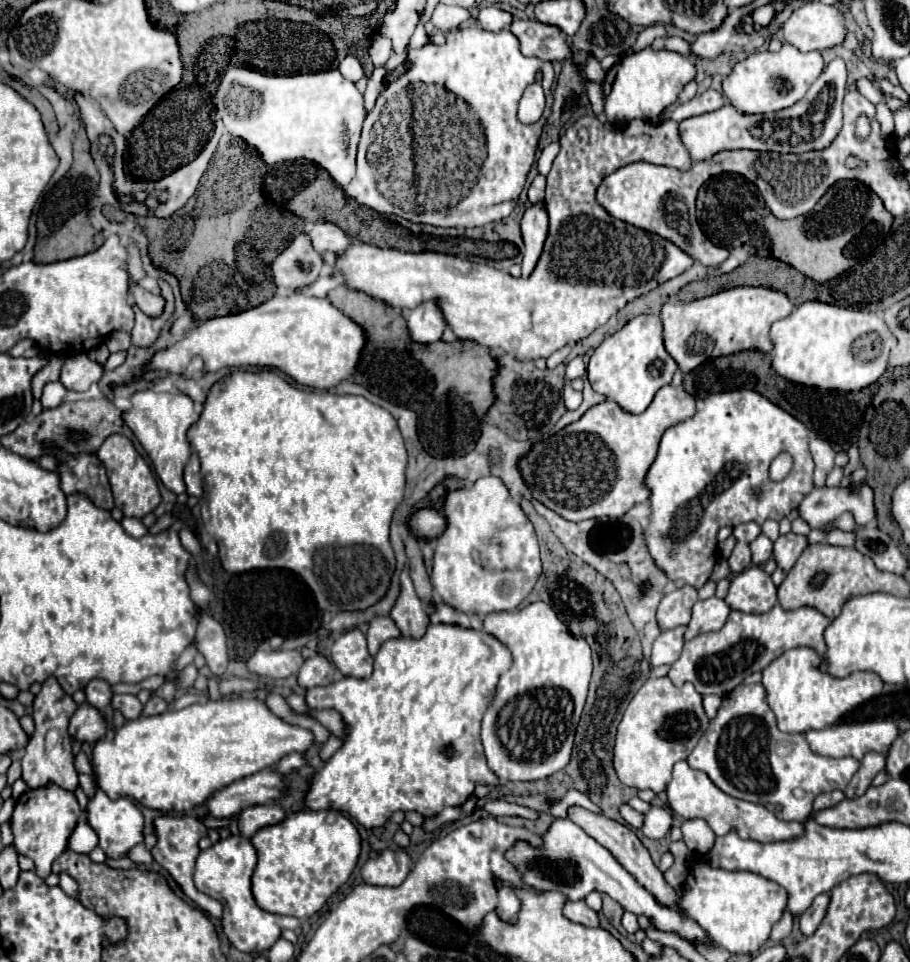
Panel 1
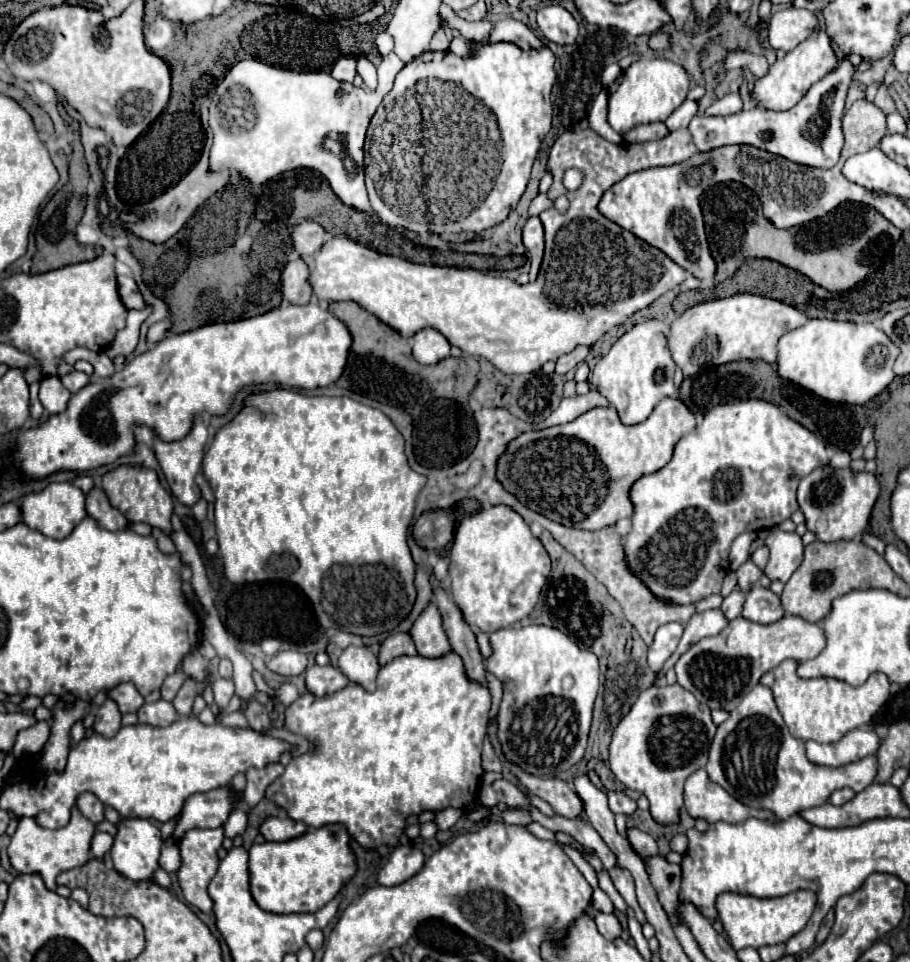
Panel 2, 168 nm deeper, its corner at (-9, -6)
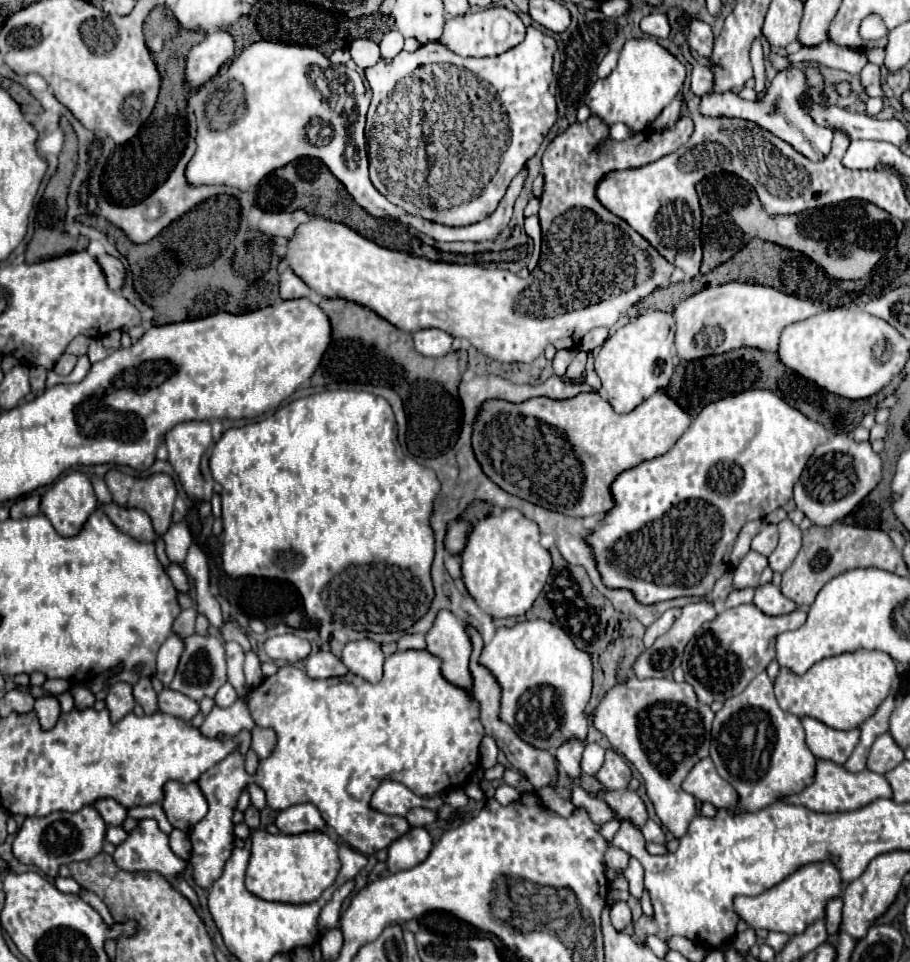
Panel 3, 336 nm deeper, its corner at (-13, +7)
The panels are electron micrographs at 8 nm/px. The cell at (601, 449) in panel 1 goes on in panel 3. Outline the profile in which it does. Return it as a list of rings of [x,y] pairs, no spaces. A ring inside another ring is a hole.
[[[592,391],[580,393],[568,401],[552,401],[546,397],[536,397],[520,405],[486,401],[478,421],[474,423],[472,447],[484,473],[504,491],[550,511],[572,517],[588,517],[596,513],[604,515],[614,507],[610,483],[614,483],[622,471],[668,453],[688,427],[690,415],[686,415],[686,411],[682,411],[682,407],[678,407],[678,403],[674,403],[674,399],[670,399],[664,391],[654,393],[626,415],[616,413],[608,401]]]

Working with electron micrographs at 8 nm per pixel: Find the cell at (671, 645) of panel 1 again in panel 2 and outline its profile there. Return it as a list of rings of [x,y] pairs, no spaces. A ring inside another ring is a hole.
[[[670,622],[658,628],[654,642],[648,648],[648,664],[654,672],[658,672],[658,668],[662,668],[662,664],[670,658],[680,638],[682,638],[682,624],[678,622]]]

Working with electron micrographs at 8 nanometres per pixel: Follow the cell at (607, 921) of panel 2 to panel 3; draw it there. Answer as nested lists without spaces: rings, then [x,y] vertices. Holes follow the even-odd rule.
[[[618,901],[618,903],[614,903],[612,907],[610,907],[610,921],[612,921],[612,925],[618,929],[618,931],[622,931],[632,919],[630,919],[630,909],[628,909],[628,905],[624,903],[624,901]]]

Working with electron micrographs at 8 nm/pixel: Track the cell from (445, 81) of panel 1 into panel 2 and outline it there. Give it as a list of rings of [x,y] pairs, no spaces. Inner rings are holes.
[[[488,44],[486,48],[478,48],[474,56],[462,60],[454,56],[452,52],[424,52],[422,56],[414,58],[410,64],[406,64],[394,80],[392,90],[384,96],[380,102],[376,114],[370,120],[366,144],[364,144],[364,172],[366,172],[366,188],[370,196],[370,204],[376,210],[378,218],[388,226],[402,226],[406,230],[412,230],[416,234],[432,232],[432,234],[458,234],[458,232],[474,232],[480,234],[510,214],[514,204],[518,204],[522,192],[526,190],[526,184],[530,180],[530,170],[534,166],[534,160],[538,156],[540,144],[550,132],[552,122],[553,104],[550,104],[550,90],[556,82],[554,72],[554,54],[550,48],[540,50],[520,50],[514,44]]]

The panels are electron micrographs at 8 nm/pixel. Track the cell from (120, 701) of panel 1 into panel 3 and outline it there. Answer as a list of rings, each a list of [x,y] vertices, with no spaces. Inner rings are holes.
[[[168,687],[158,693],[158,709],[162,713],[180,717],[184,721],[190,721],[200,711],[200,707],[198,707],[198,703],[194,699],[182,695],[180,691],[172,691]]]

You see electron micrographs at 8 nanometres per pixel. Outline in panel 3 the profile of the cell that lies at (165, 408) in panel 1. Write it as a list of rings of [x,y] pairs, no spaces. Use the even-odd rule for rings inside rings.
[[[190,421],[176,425],[164,437],[168,447],[168,461],[180,477],[180,483],[190,499],[209,502],[214,494],[213,485],[204,480],[200,472],[200,459],[212,443],[208,421]]]

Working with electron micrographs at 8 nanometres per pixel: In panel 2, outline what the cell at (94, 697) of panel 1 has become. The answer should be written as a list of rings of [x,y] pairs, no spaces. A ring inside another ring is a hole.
[[[120,684],[118,688],[112,688],[108,692],[108,696],[112,700],[116,700],[116,704],[118,704],[118,708],[120,708],[122,714],[126,714],[126,712],[138,712],[138,708],[144,704],[144,698],[134,688],[134,684]]]

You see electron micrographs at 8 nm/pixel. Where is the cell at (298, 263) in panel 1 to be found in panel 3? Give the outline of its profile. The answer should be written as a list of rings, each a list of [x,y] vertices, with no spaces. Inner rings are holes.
[[[286,267],[286,271],[280,275],[280,297],[282,297],[282,299],[308,297],[310,291],[312,291],[312,289],[310,289],[290,267]]]

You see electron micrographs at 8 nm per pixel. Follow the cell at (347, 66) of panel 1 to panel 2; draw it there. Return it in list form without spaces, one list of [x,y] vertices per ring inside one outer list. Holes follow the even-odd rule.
[[[340,58],[334,68],[332,68],[332,78],[342,80],[342,82],[352,82],[356,76],[356,62],[354,58]]]

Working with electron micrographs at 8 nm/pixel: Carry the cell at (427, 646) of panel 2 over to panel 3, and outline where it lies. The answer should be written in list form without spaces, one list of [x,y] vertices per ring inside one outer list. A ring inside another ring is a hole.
[[[438,611],[432,629],[426,633],[428,651],[442,659],[442,675],[458,687],[472,687],[468,661],[472,643],[466,633],[466,625],[452,611]]]

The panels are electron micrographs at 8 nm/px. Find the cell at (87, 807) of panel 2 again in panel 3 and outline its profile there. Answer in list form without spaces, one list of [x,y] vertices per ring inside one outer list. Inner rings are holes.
[[[98,799],[94,803],[94,809],[102,815],[108,825],[122,825],[122,821],[126,819],[126,807],[122,807],[114,799]]]

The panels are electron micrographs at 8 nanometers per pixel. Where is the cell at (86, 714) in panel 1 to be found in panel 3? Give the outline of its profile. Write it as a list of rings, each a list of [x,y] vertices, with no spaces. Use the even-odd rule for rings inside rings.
[[[114,683],[108,689],[106,695],[106,709],[110,711],[110,721],[118,723],[126,713],[134,709],[134,697],[132,697],[132,685],[128,683]]]

